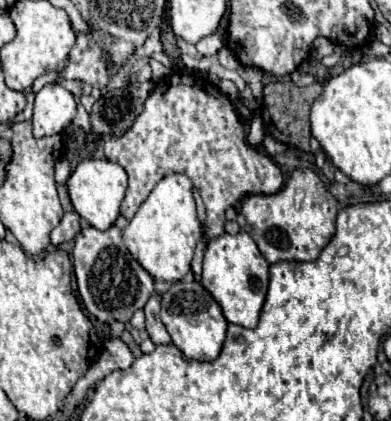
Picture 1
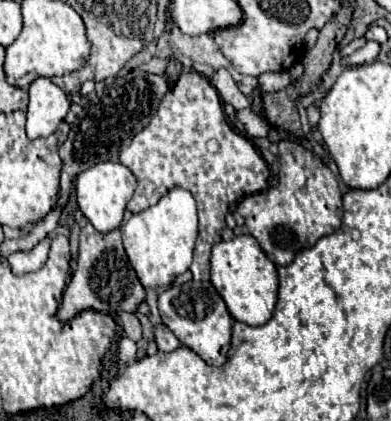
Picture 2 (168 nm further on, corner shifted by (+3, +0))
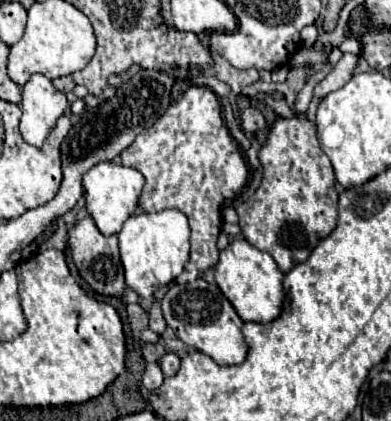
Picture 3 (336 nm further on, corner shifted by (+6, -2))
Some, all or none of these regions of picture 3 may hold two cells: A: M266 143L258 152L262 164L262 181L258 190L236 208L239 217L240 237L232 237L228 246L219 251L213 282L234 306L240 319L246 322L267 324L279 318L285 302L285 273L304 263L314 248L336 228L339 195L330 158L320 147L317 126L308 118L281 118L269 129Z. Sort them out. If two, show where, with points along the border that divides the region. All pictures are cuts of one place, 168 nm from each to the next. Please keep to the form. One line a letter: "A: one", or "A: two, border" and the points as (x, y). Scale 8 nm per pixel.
A: two, border (239, 237), (265, 251), (284, 273)

